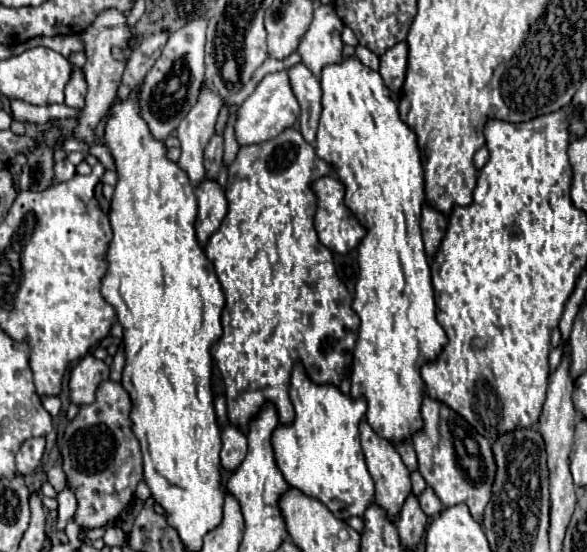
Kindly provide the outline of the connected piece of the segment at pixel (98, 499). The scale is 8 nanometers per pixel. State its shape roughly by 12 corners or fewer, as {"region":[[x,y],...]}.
{"region":[[114,381],[68,423],[60,453],[80,527],[134,499],[142,453]]}

